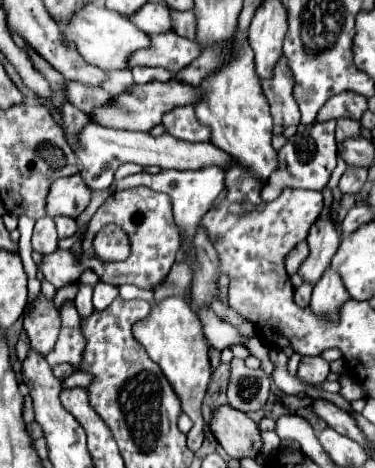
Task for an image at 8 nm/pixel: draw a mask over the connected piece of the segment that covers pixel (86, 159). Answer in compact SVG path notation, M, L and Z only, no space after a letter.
M88 123L80 133L72 135L66 133L62 125L64 137L70 143L72 151L80 159L80 175L84 183L92 189L104 189L110 187L114 181L114 171L122 163L138 163L142 167L146 165L158 165L160 169L178 169L178 171L188 171L188 169L204 169L204 167L222 167L226 169L228 165L236 163L230 155L224 155L216 145L212 143L188 143L180 141L172 135L160 135L152 137L148 133L136 133L136 131L118 131L118 129L108 129L100 127L96 123Z

